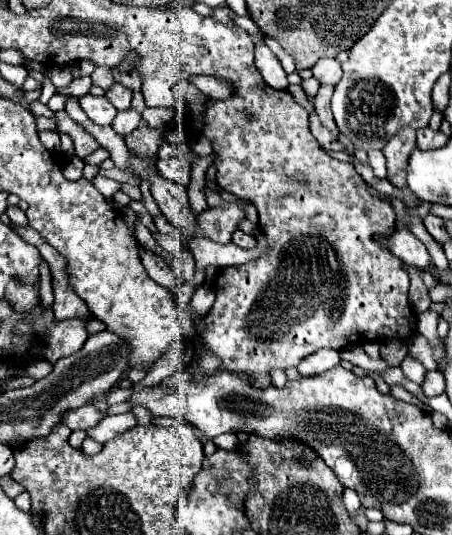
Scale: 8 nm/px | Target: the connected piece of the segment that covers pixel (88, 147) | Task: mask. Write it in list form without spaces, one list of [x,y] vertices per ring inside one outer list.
[[[67,111],[55,113],[55,119],[57,119],[59,129],[65,131],[65,133],[73,139],[75,155],[79,158],[84,159],[101,147],[77,121],[73,121],[73,119],[67,115]]]

